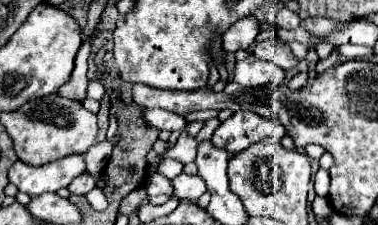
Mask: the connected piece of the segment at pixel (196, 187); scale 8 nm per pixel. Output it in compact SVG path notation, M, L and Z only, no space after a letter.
M180 173L180 175L174 179L174 189L176 189L176 195L178 195L178 197L196 201L196 199L206 191L206 183L204 183L204 179L198 177L198 175Z

